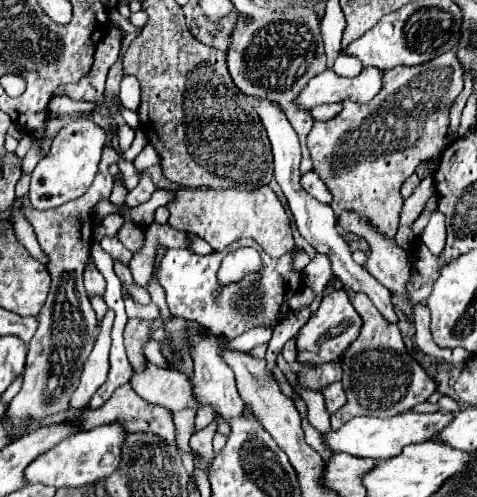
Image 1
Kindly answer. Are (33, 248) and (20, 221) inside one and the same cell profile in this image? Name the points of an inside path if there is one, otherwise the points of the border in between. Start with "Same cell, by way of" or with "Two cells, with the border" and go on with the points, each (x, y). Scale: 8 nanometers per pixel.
Same cell, by way of (27, 235)

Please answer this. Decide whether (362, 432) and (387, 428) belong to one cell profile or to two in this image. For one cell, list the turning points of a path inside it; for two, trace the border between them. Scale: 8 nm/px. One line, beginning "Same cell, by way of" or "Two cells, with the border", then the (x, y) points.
Same cell, by way of (366, 430)

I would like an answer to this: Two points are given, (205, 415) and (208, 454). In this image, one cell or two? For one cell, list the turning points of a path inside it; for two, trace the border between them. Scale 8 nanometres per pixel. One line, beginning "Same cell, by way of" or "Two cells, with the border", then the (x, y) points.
Two cells, with the border (194, 434), (204, 429), (212, 421), (214, 421), (215, 417), (219, 416)

